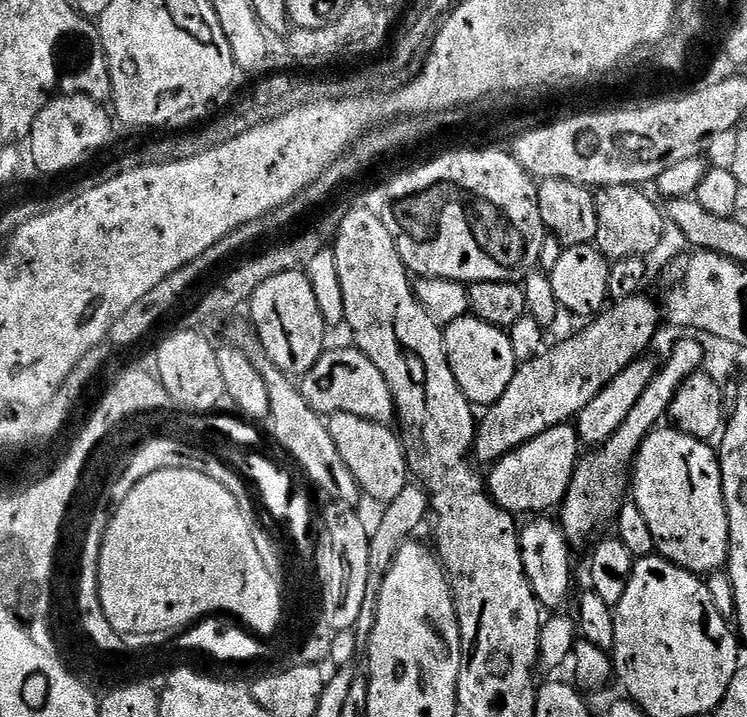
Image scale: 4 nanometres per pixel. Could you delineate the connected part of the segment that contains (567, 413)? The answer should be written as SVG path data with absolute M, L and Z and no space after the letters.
M648 294L631 296L625 300L615 301L607 310L599 313L591 321L589 328L581 330L577 336L572 336L569 340L564 340L561 344L549 347L540 353L530 362L520 364L516 369L514 378L510 386L506 386L506 394L498 398L487 409L488 412L479 421L476 430L475 451L480 451L479 463L491 466L496 461L501 460L507 452L513 452L515 448L521 448L527 440L533 440L538 434L550 430L559 424L569 423L573 418L579 417L580 412L595 396L605 388L626 365L633 360L643 357L644 352L652 344L652 339L656 336L656 331L662 324L662 312L652 305L652 300Z

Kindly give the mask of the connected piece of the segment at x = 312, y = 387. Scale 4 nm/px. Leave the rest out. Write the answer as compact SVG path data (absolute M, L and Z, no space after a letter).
M355 346L329 347L324 351L318 362L314 362L311 370L302 377L302 391L306 402L310 402L314 411L325 418L345 412L388 426L396 416L396 404L392 401L386 378L382 378L382 370L378 370L378 366L374 366L374 362L370 362L370 358Z

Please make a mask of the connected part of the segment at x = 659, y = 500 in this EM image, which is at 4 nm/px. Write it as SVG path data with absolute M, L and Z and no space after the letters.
M675 426L664 427L653 428L636 452L630 469L631 499L649 522L659 555L687 572L721 571L728 563L731 540L717 449Z

